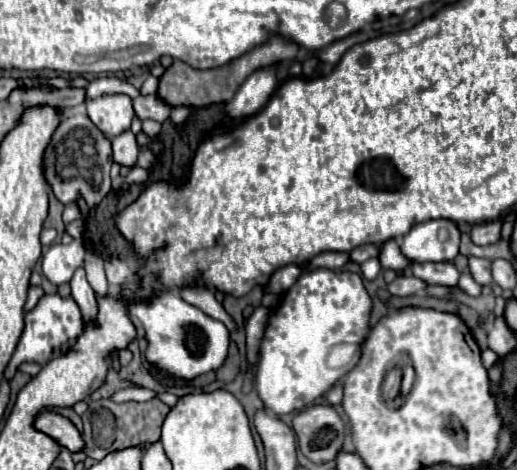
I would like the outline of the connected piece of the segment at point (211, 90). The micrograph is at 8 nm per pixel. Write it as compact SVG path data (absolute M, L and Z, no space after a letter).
M268 39L264 45L258 45L256 49L252 49L250 53L218 67L218 69L208 69L208 71L200 71L200 69L194 69L182 61L174 61L166 73L160 77L160 85L158 85L158 97L170 105L170 107L178 107L178 105L184 105L184 107L208 107L212 103L222 103L226 99L230 99L230 95L234 95L234 91L258 69L264 69L264 67L270 67L270 65L276 65L276 63L282 63L282 61L292 61L298 53L298 45L286 41L286 39Z

